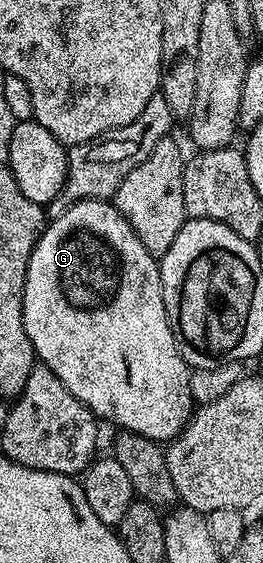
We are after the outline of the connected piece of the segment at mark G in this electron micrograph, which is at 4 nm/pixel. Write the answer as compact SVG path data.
M78 200L44 227L29 258L23 291L23 321L25 334L29 334L29 342L33 342L36 357L46 368L53 370L53 374L61 378L65 390L69 390L69 394L73 394L73 398L80 400L100 421L108 420L109 423L116 424L116 429L135 432L156 442L170 442L183 431L193 411L193 401L189 394L189 378L192 369L183 361L177 342L173 338L173 330L169 326L159 273L159 260L149 250L145 250L145 246L141 246L141 240L137 238L129 222L115 208L114 203L105 200Z

